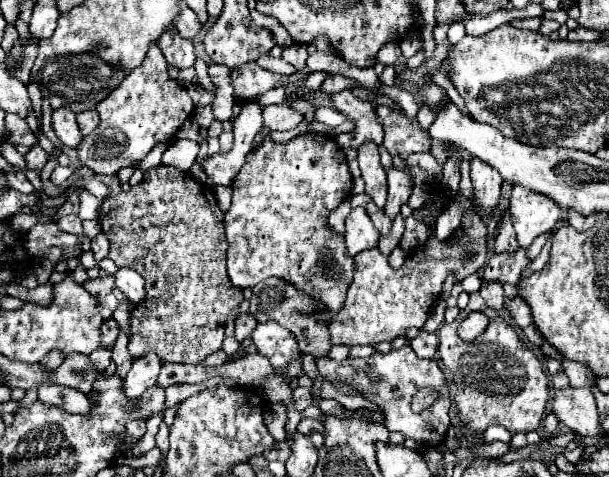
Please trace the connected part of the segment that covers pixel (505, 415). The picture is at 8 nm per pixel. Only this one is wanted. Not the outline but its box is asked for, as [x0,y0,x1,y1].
[439,292,551,434]

